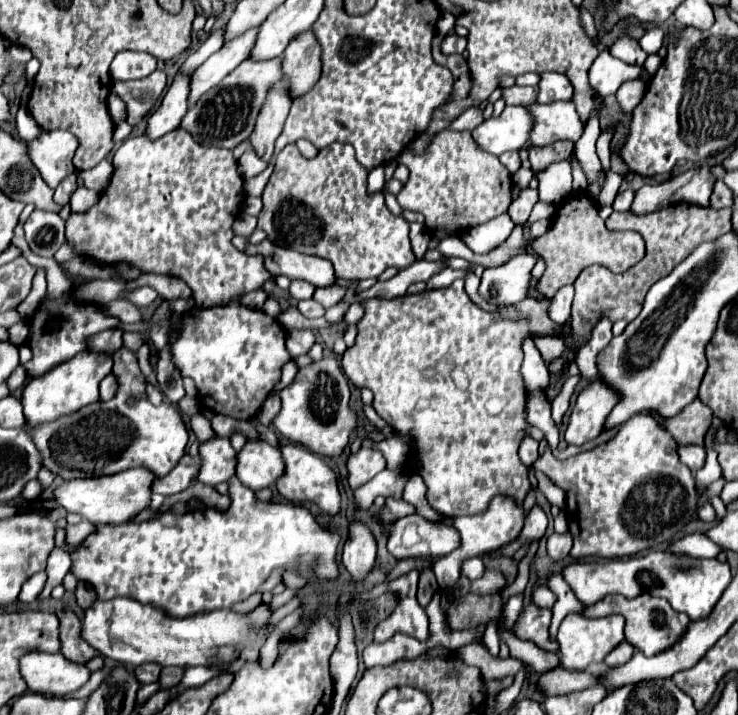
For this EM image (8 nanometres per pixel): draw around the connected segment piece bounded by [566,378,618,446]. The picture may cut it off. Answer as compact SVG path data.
M596 378L588 388L584 388L574 404L574 410L566 428L566 442L574 446L582 446L588 440L600 436L602 426L614 404L618 402L618 394L608 388L600 378Z

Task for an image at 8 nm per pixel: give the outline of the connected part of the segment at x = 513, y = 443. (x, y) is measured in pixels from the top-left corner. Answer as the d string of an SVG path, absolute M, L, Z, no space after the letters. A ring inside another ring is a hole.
M454 280L450 286L446 288L438 288L438 290L424 290L420 294L408 294L408 296L400 296L400 298L392 298L392 300L382 300L382 298L372 298L362 302L366 314L364 318L358 322L358 336L356 336L356 344L344 352L342 356L342 368L346 372L346 376L350 378L350 382L354 386L362 384L366 388L370 388L374 392L374 400L372 400L372 408L376 410L376 414L386 420L392 430L396 434L408 436L412 440L412 452L410 458L404 464L404 474L408 470L408 474L420 474L426 482L426 498L428 504L442 516L454 518L454 516L466 516L466 514L478 514L484 512L488 502L498 496L498 494L506 494L512 496L514 500L518 500L522 504L526 492L530 490L530 480L528 480L528 468L520 462L518 458L518 446L522 442L522 438L526 436L526 428L530 426L526 422L526 388L522 382L520 373L521 364L523 361L522 340L534 334L540 336L556 336L560 326L554 324L548 318L548 304L550 300L544 298L524 298L522 302L514 304L514 306L503 306L493 312L484 312L480 310L466 294L464 290L464 280Z

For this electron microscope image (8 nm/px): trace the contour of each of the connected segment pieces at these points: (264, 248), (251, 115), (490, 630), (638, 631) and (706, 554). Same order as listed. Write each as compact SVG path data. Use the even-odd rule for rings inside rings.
M270 240L260 242L258 246L248 246L248 254L262 254L266 270L276 276L288 276L290 280L306 280L314 286L334 284L334 268L328 260L318 256L306 256L290 248L272 244Z
M280 58L272 60L244 60L232 74L228 74L218 86L210 88L202 98L188 110L182 120L182 128L192 134L192 138L202 146L216 146L232 150L240 142L250 138L256 116L266 100L268 88L282 78Z
M490 621L484 632L483 643L492 656L497 657L500 650L500 638L498 634L498 621Z
M646 592L636 598L624 598L620 594L610 594L584 610L584 616L606 616L606 614L622 614L626 618L624 640L630 642L634 648L642 650L646 656L654 656L662 650L666 650L668 646L672 646L682 636L682 632L686 630L686 626L690 622L690 618L686 614L678 614L674 620L668 620L666 618L666 600L654 598Z
M701 533L684 536L682 540L674 542L668 550L678 552L678 554L688 554L692 558L716 558L720 554L720 548Z

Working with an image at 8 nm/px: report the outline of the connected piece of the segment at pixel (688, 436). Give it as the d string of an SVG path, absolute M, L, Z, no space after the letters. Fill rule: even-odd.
M694 400L674 418L656 418L668 428L678 444L704 444L704 434L712 422L712 410L700 400Z

